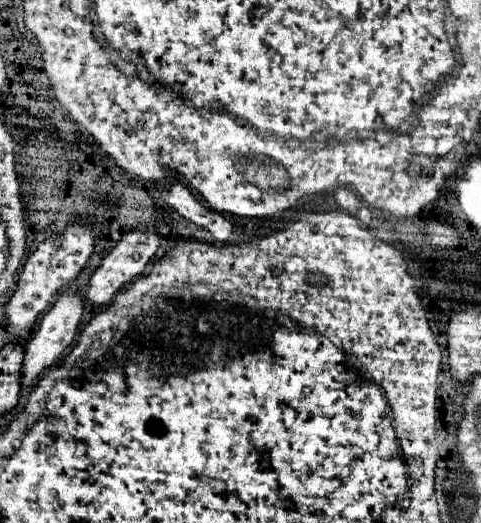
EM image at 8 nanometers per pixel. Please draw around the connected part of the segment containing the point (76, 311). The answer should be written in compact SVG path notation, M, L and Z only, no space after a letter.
M73 291L59 293L55 305L45 313L45 317L41 319L41 325L39 325L37 333L27 343L25 361L23 361L23 389L31 387L33 381L41 379L41 375L43 375L45 369L57 365L63 359L65 351L75 341L75 333L77 333L77 327L79 327L79 323L83 319L83 311L85 311L85 299L79 293L73 293Z

